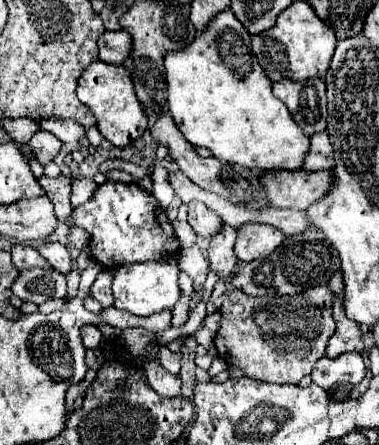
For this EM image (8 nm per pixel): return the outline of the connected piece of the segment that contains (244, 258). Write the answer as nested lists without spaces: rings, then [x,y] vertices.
[[[242,224],[238,228],[234,254],[240,262],[252,262],[258,258],[266,258],[280,246],[282,240],[284,240],[284,234],[274,226]]]

